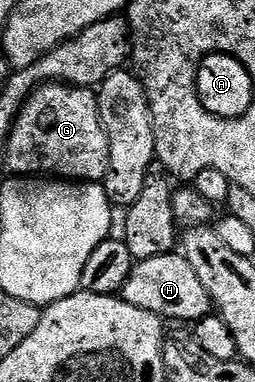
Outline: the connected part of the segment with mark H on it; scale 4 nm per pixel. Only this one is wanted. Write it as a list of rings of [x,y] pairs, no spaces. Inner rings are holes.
[[[176,251],[135,262],[130,279],[124,284],[122,296],[126,303],[130,303],[130,307],[142,307],[142,311],[150,311],[169,322],[195,323],[209,316],[214,309],[212,296],[206,287],[202,287],[202,279],[194,275],[194,267],[190,267],[188,260]]]

